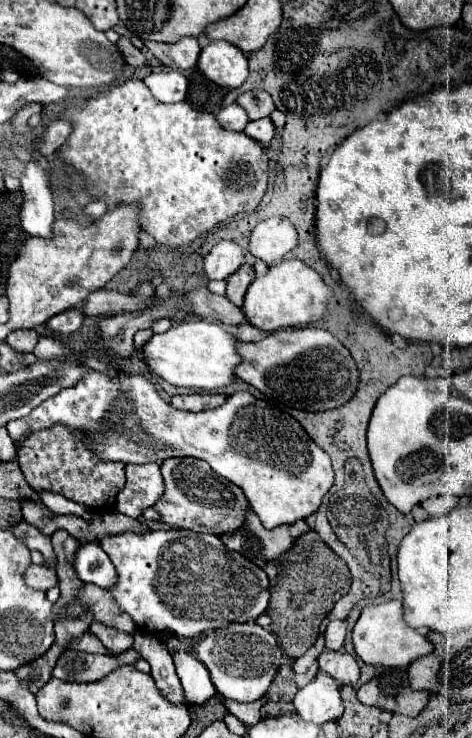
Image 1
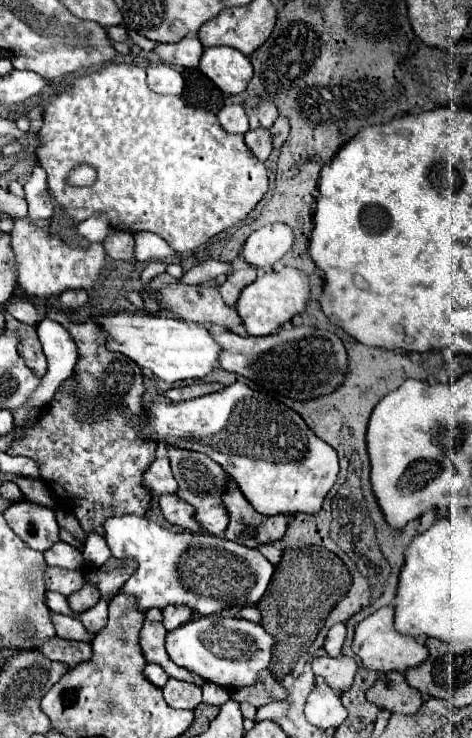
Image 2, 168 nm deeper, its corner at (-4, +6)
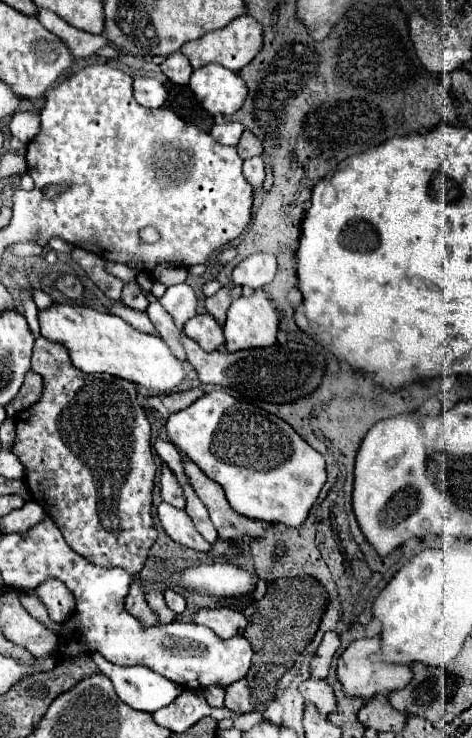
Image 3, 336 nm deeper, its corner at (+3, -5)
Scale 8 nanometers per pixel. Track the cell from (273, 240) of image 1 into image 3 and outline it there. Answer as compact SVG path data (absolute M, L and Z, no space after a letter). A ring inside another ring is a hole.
M257 253L241 261L231 275L233 285L241 287L251 287L251 289L261 289L267 283L273 281L277 271L277 261L275 255L271 253Z

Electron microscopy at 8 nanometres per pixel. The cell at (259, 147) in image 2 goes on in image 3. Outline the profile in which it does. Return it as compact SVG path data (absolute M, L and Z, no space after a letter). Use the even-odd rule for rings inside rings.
M251 157L243 161L243 175L253 189L259 189L265 181L265 163L261 157Z

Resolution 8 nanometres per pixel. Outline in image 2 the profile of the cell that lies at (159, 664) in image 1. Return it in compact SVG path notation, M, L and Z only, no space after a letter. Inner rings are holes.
M174 676L168 678L168 684L162 688L164 690L164 700L172 708L184 708L184 710L194 710L202 702L202 690L196 684L178 680Z

